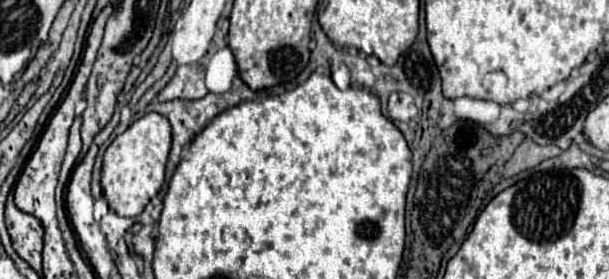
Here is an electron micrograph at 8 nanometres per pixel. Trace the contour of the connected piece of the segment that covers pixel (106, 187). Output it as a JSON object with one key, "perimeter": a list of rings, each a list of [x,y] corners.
{"perimeter":[[[156,112],[136,120],[126,132],[118,134],[104,152],[102,164],[102,192],[108,198],[110,210],[120,216],[138,216],[144,206],[160,192],[172,142],[170,122]]]}

